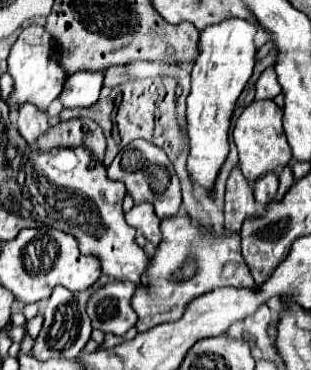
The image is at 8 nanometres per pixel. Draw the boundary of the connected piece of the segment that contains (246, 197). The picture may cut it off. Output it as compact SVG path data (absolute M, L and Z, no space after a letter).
M238 165L232 169L228 183L226 183L226 207L224 207L224 219L226 219L226 231L240 231L242 221L246 217L254 217L256 203L252 195L252 185L246 181L242 171L238 171Z

